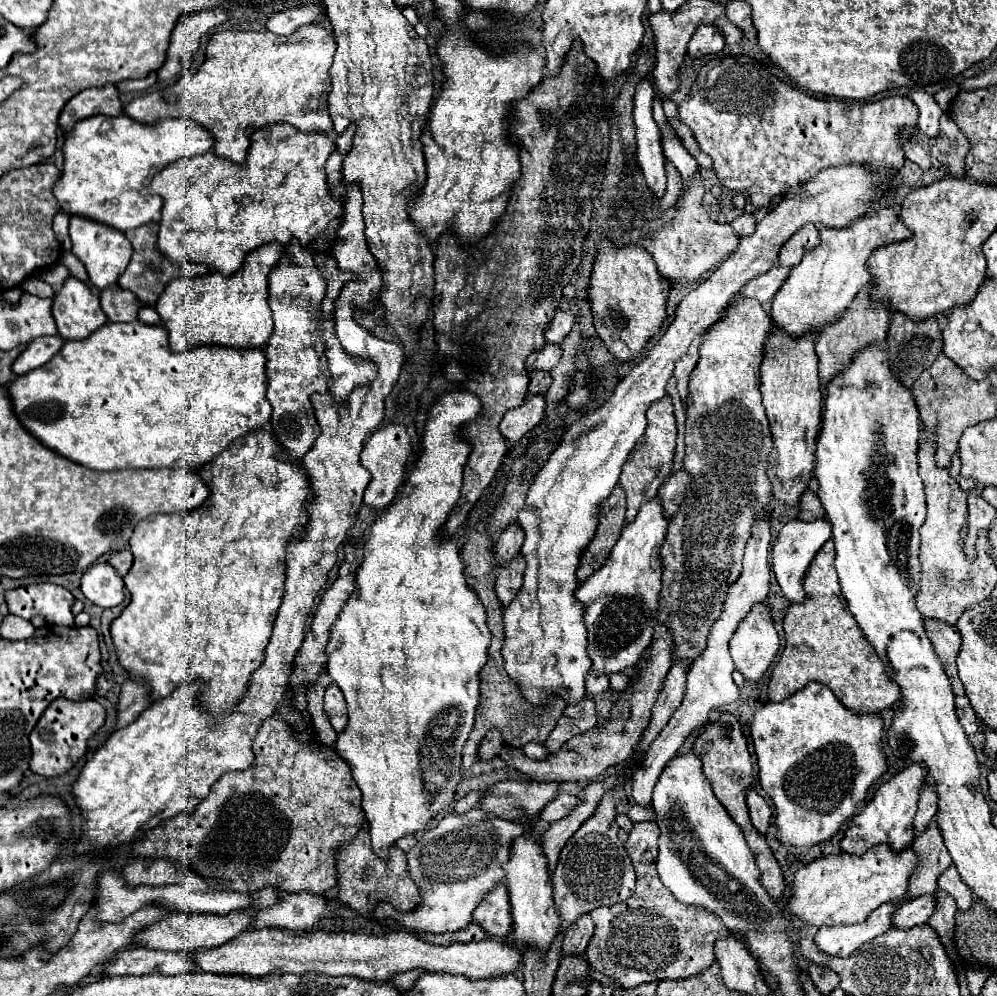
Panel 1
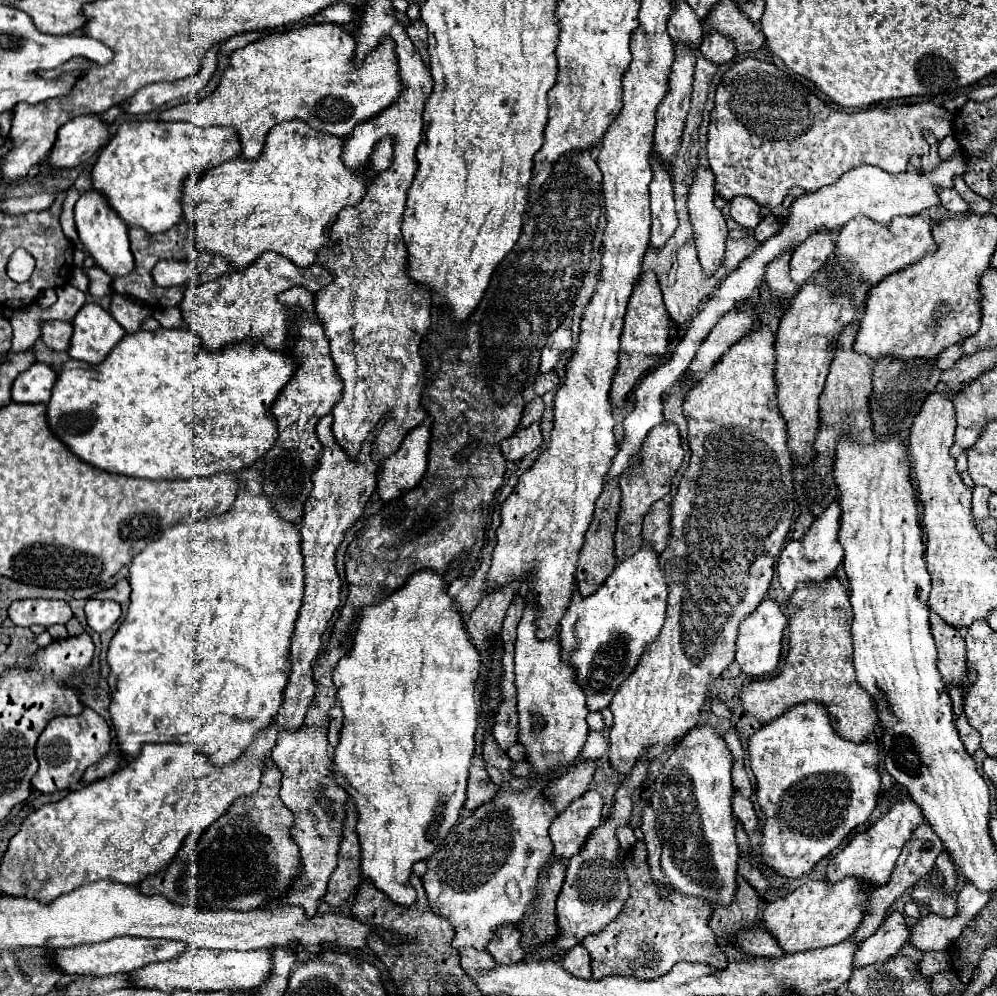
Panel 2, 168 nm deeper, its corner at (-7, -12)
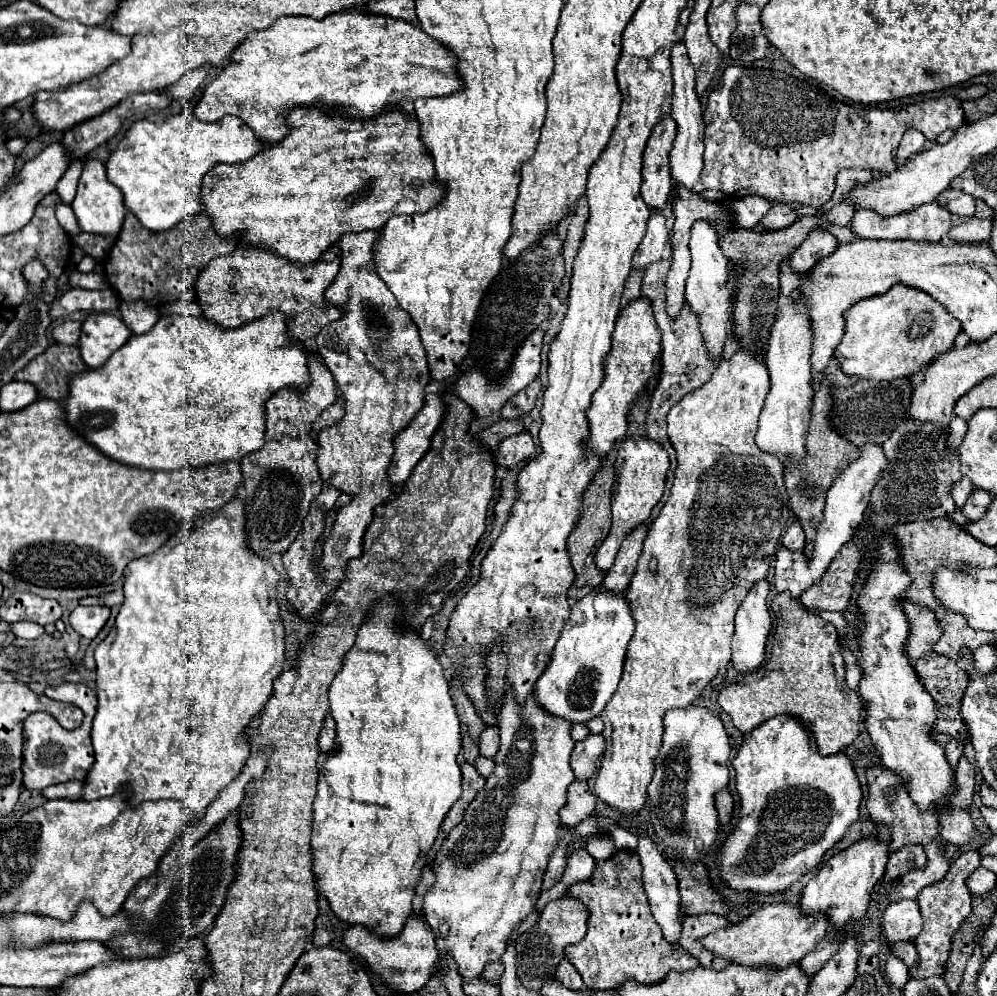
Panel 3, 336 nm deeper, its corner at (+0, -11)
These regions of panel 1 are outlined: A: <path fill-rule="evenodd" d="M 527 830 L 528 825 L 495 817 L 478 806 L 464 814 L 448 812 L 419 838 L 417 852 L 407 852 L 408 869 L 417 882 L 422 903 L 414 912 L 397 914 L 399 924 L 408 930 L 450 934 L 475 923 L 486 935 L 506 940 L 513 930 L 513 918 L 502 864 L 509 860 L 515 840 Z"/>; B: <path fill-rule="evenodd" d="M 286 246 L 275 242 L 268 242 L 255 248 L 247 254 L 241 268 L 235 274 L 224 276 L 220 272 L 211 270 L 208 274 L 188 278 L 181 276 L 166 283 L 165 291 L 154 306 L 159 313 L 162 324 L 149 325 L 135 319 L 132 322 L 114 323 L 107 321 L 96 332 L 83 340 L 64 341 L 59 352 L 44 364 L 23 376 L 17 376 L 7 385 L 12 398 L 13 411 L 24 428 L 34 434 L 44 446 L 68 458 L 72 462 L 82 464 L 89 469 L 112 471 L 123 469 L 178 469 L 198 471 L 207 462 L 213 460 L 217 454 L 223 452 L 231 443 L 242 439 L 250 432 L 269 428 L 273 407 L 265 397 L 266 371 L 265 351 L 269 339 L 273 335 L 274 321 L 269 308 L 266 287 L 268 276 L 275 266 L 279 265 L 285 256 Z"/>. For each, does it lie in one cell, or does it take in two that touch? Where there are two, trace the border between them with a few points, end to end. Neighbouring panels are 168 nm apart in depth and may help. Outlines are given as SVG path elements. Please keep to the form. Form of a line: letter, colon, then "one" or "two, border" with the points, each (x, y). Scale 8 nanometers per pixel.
A: two, border (503, 885), (501, 883), (498, 884), (474, 909), (471, 915), (474, 922)
B: two, border (161, 325), (168, 332), (168, 343), (175, 351), (208, 344), (263, 349)

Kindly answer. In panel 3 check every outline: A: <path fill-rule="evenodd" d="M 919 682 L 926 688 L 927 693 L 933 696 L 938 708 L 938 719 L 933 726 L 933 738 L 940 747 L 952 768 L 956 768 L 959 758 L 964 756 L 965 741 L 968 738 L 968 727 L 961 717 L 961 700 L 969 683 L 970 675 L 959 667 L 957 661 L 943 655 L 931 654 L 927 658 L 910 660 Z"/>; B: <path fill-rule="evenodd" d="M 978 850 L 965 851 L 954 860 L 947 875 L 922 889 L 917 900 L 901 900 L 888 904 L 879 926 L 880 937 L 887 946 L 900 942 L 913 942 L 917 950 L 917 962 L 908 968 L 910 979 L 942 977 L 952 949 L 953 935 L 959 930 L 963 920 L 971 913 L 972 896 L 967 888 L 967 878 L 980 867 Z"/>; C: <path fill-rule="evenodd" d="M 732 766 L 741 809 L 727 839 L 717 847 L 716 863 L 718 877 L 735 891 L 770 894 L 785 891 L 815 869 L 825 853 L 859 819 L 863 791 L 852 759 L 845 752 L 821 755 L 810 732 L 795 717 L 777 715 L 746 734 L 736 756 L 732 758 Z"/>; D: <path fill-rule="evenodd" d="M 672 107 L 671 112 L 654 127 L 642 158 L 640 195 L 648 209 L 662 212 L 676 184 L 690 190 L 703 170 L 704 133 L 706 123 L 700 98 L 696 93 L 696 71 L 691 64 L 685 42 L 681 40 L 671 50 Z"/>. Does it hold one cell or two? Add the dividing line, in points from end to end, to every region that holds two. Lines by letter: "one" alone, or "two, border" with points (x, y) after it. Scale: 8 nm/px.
A: two, border (933, 732), (942, 732), (964, 741)
B: two, border (916, 900), (923, 919), (923, 925), (920, 933), (911, 941)
C: one
D: two, border (670, 114), (676, 132), (668, 157), (670, 174), (675, 184)

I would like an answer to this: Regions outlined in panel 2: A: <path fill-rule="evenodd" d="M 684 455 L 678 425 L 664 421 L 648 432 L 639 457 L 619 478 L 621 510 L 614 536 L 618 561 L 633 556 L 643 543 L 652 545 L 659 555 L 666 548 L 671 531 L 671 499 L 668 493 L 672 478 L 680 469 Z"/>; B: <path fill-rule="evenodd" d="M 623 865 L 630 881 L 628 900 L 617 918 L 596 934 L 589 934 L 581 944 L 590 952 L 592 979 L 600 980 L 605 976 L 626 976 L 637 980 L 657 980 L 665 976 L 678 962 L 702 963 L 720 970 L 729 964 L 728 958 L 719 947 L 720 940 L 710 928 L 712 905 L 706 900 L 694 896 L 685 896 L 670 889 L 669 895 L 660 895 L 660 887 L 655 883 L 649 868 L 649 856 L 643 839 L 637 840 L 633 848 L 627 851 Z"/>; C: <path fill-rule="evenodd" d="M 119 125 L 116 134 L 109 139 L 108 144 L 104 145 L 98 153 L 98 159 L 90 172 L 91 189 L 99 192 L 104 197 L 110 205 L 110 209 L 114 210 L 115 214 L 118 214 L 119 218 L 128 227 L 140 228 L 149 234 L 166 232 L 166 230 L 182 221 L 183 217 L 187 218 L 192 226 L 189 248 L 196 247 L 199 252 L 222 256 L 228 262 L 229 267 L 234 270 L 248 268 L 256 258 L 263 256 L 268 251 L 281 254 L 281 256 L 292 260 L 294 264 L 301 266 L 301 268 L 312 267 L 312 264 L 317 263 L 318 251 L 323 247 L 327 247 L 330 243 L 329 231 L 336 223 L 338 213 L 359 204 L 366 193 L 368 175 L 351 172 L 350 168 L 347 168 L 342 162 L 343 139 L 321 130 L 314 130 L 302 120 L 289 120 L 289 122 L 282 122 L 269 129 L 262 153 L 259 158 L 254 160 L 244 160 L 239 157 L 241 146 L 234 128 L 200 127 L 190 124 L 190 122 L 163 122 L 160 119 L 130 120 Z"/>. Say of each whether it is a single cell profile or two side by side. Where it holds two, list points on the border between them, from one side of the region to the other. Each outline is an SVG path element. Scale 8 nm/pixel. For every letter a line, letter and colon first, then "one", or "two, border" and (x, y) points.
A: two, border (667, 496), (658, 499), (646, 512), (641, 529), (643, 542)
B: one
C: two, border (239, 157), (214, 165), (203, 173), (188, 179), (182, 185), (180, 202), (183, 216)

